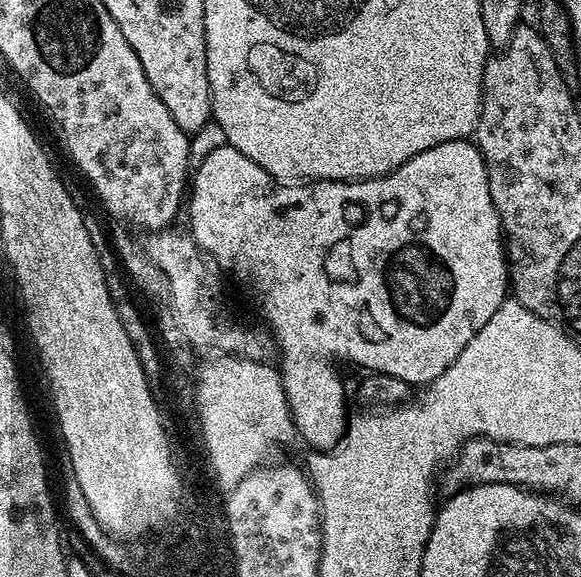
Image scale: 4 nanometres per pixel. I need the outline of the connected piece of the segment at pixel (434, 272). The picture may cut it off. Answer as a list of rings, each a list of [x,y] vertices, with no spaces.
[[[460,138],[459,140],[451,140],[447,144],[435,144],[435,148],[427,148],[427,152],[419,152],[415,156],[411,156],[411,160],[403,163],[398,170],[393,170],[389,174],[384,174],[381,178],[361,178],[358,182],[327,182],[324,180],[309,180],[304,184],[290,184],[285,180],[273,178],[263,168],[259,168],[259,164],[255,164],[255,160],[251,160],[247,156],[243,156],[243,152],[239,152],[236,148],[228,144],[220,144],[201,163],[196,163],[195,169],[191,174],[191,193],[187,198],[187,214],[189,210],[189,226],[188,233],[193,235],[197,241],[200,250],[210,254],[217,261],[222,271],[234,274],[239,281],[245,286],[253,289],[253,294],[257,297],[257,302],[261,305],[261,314],[264,325],[273,336],[276,349],[281,354],[281,366],[279,365],[279,373],[281,375],[281,383],[285,389],[285,395],[289,401],[289,411],[293,414],[293,424],[299,438],[302,438],[307,445],[313,446],[314,451],[328,452],[339,445],[341,439],[345,436],[347,429],[347,413],[345,414],[345,386],[341,383],[341,378],[337,375],[337,370],[333,367],[333,362],[354,362],[357,366],[362,366],[365,372],[376,372],[386,374],[387,376],[395,376],[399,380],[409,383],[410,387],[421,388],[426,384],[435,381],[438,376],[452,364],[459,356],[459,352],[463,352],[463,348],[467,348],[467,344],[471,340],[471,336],[475,336],[475,332],[479,332],[479,328],[483,328],[483,324],[487,324],[487,320],[491,320],[491,316],[495,316],[495,312],[500,306],[507,301],[507,291],[510,289],[509,281],[509,263],[505,252],[505,243],[503,241],[503,231],[501,221],[497,215],[495,204],[491,200],[491,188],[489,187],[489,177],[487,176],[487,168],[485,167],[485,157],[481,155],[481,151],[477,149],[472,141]]]

